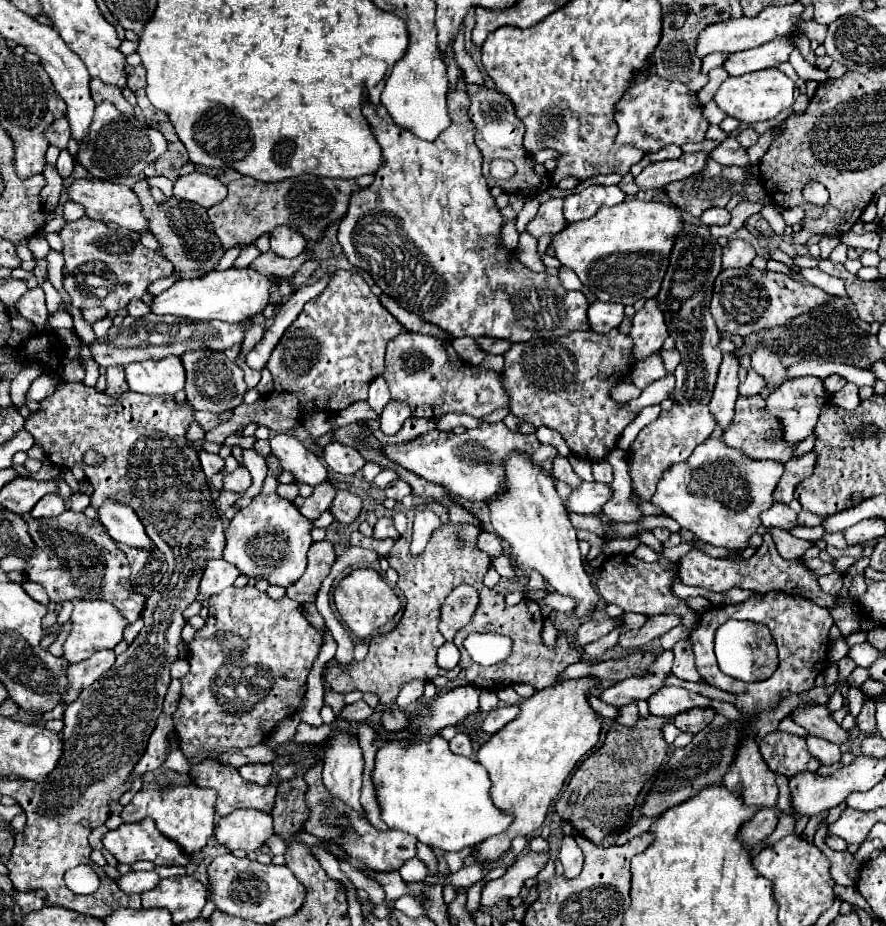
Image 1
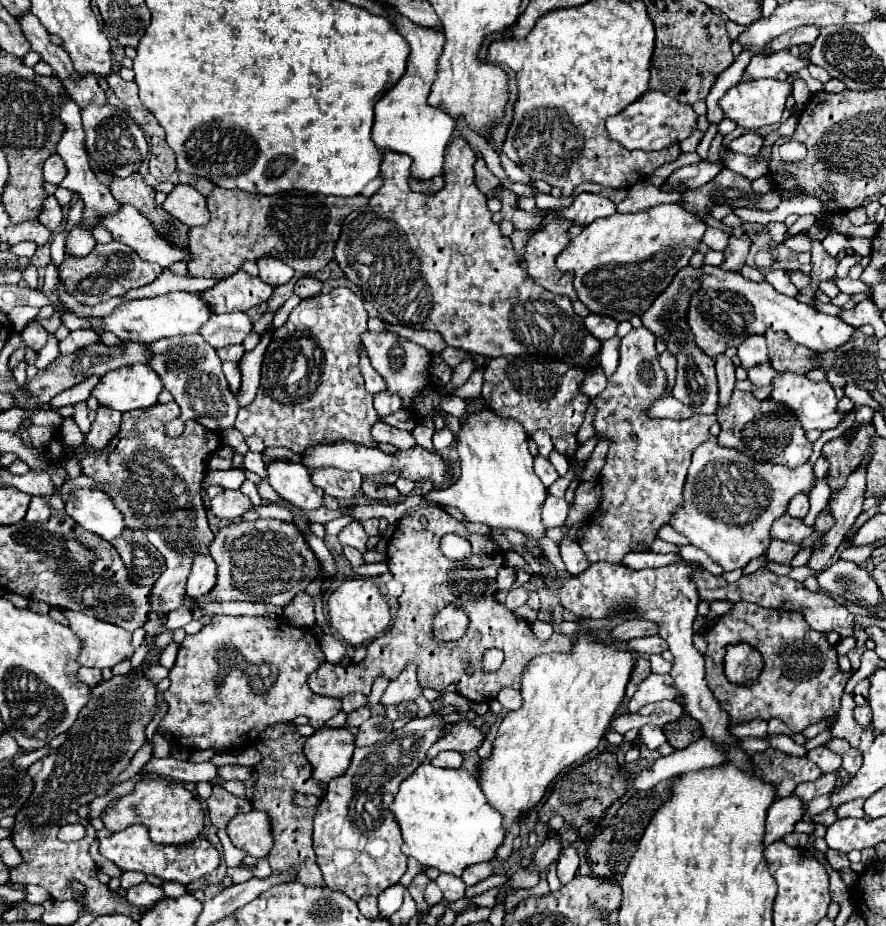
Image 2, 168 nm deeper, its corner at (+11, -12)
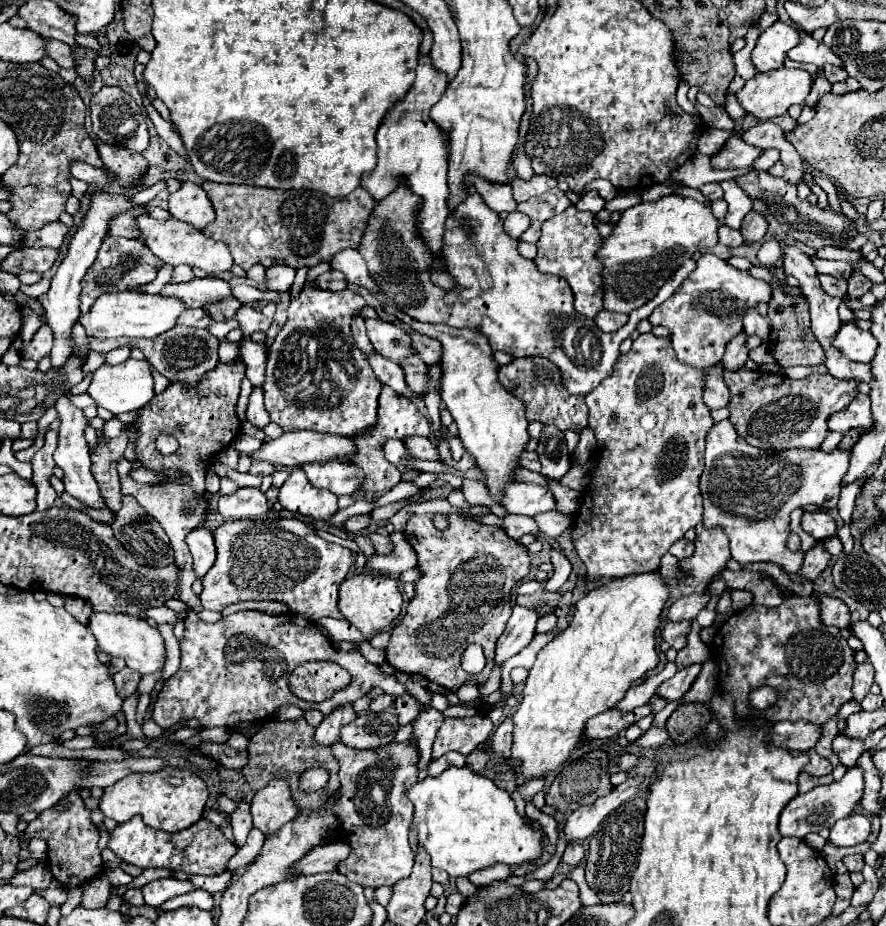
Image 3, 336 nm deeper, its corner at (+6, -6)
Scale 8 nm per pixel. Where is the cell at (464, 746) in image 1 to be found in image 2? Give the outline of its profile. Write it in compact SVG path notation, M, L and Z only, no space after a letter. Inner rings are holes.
M440 752L434 760L432 760L432 766L438 766L438 768L460 768L462 766L462 754L460 752Z

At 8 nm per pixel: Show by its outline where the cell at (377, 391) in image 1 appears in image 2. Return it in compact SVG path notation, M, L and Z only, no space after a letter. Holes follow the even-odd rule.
M362 352L362 376L364 376L364 380L366 380L366 390L368 390L368 394L376 396L376 394L380 394L380 390L386 390L384 380L372 370L370 360L366 358L366 352Z

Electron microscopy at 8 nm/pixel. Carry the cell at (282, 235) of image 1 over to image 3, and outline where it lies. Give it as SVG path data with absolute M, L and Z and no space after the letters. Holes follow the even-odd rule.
M271 266L267 268L267 290L275 290L275 292L287 292L293 286L293 278L295 278L295 268L289 266Z

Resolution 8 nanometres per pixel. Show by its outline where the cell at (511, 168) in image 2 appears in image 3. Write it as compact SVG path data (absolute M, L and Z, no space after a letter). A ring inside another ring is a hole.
M601 178L595 179L592 182L590 182L581 194L583 195L585 194L585 192L594 189L596 189L599 195L606 201L610 201L618 195L618 190L611 184L611 182L609 182L609 180Z

